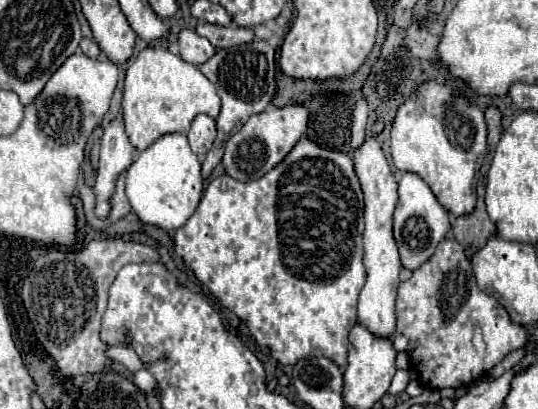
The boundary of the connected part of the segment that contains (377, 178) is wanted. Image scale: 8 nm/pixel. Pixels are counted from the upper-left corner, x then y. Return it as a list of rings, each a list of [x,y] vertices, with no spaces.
[[[366,137],[364,143],[354,149],[354,167],[364,191],[364,267],[368,273],[366,285],[360,291],[358,301],[358,321],[368,327],[378,337],[392,337],[396,329],[394,301],[396,289],[400,285],[400,253],[392,235],[392,213],[398,201],[398,183],[390,171],[382,147],[374,137]]]

